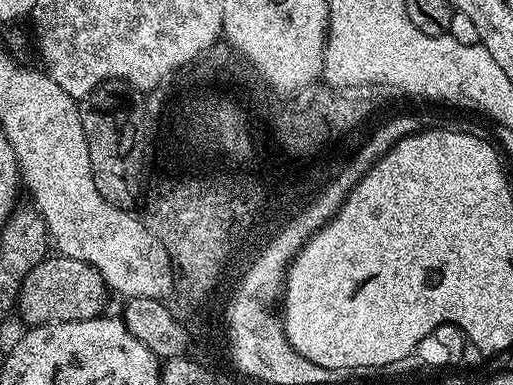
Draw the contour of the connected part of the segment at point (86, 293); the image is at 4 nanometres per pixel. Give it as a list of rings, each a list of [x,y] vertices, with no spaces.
[[[50,254],[30,271],[28,278],[24,278],[18,291],[16,316],[26,326],[92,320],[103,315],[106,296],[108,287],[98,271],[76,258]]]

